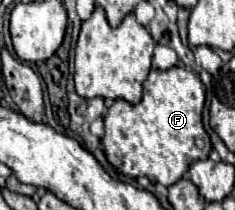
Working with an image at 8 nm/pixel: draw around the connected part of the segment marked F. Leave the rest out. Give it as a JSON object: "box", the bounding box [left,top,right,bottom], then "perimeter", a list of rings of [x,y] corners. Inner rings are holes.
{"box":[102,66,212,186],"perimeter":[[[174,66],[170,70],[152,70],[144,82],[144,96],[138,104],[116,100],[106,116],[106,134],[102,138],[108,164],[122,176],[146,176],[150,182],[172,186],[196,160],[206,160],[212,144],[202,126],[204,86],[192,70]]]}

